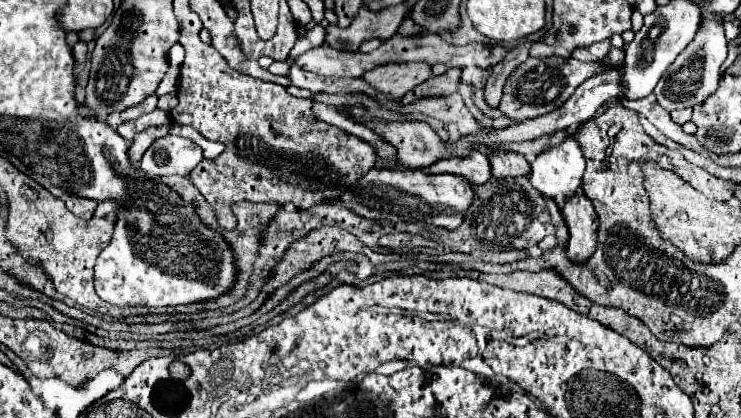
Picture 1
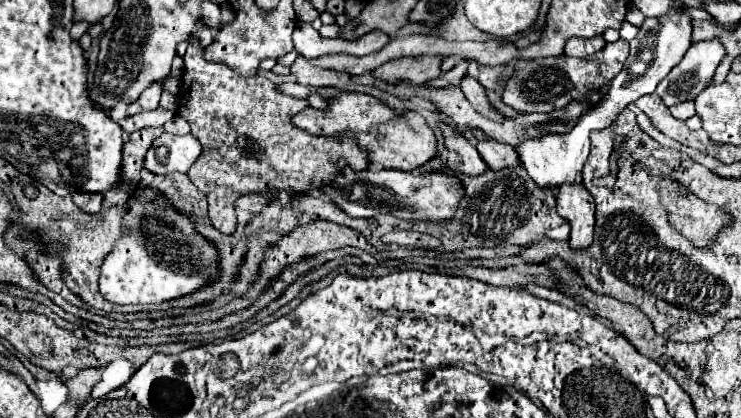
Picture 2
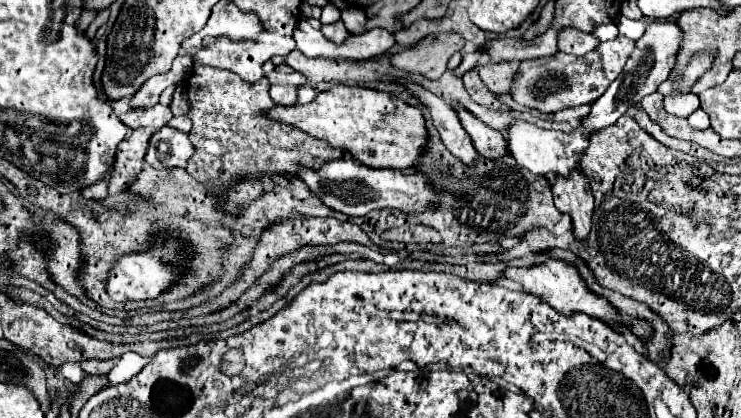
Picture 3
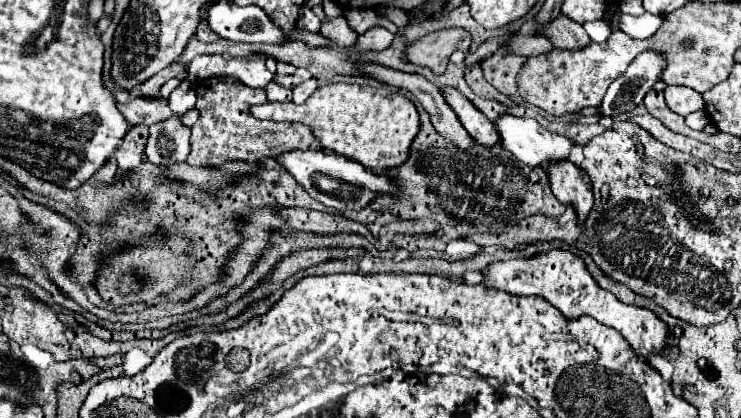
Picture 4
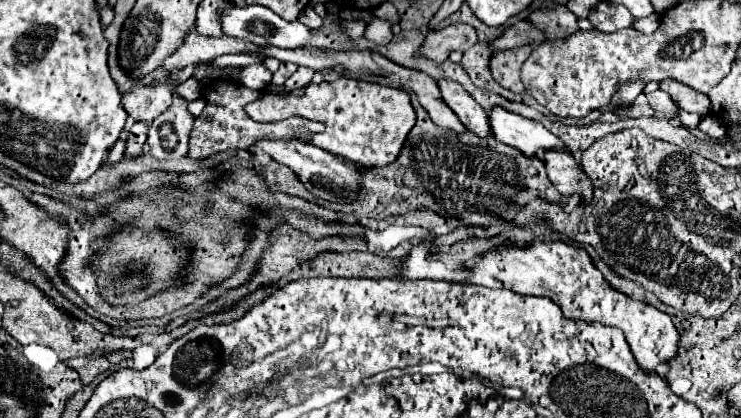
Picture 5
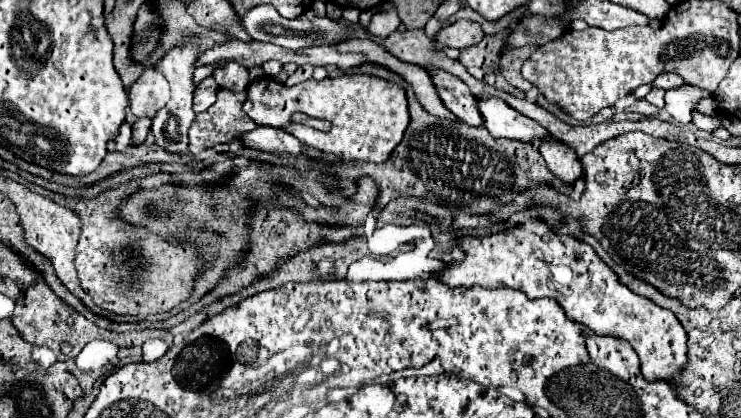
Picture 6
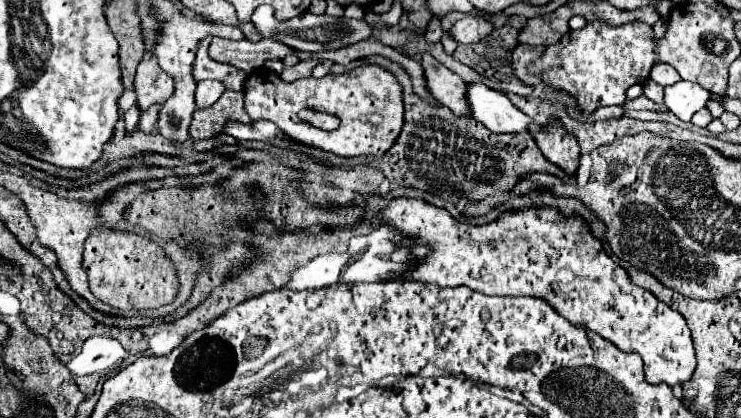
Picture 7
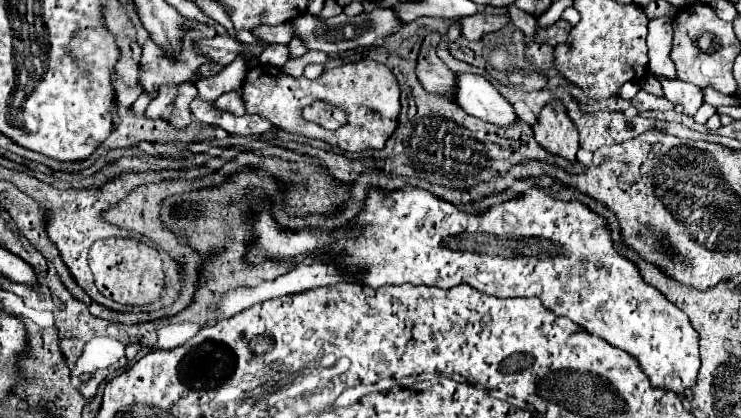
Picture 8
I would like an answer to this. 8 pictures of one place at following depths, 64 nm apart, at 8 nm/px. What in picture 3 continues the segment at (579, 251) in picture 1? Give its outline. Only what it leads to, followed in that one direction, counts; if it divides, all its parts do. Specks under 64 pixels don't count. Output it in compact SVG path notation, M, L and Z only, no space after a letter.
M574 170L568 178L556 178L552 186L554 204L562 214L570 214L572 232L576 240L586 240L592 228L592 212L594 212L594 196L588 184L588 178Z

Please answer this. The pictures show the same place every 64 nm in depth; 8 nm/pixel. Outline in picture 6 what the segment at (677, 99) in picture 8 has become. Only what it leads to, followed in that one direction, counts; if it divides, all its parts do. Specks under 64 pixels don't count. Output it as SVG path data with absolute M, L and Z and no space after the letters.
M692 86L668 90L666 92L666 112L678 124L690 124L692 122L692 108L704 96L710 96L710 94L704 94L704 90L696 90Z

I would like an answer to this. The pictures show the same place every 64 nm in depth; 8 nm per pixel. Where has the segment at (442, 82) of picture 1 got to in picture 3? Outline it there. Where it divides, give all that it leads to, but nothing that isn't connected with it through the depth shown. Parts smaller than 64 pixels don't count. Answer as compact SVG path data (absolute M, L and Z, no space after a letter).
M470 52L470 54L462 54L462 62L460 62L460 66L454 70L454 74L456 76L464 76L468 70L472 70L480 60L482 60L482 56L484 54L480 54L480 52Z

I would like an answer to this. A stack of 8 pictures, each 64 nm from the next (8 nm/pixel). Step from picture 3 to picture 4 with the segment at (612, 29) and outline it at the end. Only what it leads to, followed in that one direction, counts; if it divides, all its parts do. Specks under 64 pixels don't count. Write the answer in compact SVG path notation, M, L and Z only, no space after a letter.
M604 20L588 22L588 24L584 24L584 30L592 38L592 42L606 42L608 36L612 34L612 26L608 22L604 22Z

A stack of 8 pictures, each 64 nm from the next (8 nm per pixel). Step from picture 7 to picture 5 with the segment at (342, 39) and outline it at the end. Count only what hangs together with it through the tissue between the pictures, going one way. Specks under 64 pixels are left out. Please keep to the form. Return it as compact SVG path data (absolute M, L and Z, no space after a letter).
M228 2L224 6L224 10L220 12L220 24L222 24L224 36L240 38L240 40L246 40L246 42L252 42L252 44L258 44L258 46L278 46L278 48L286 48L286 50L300 48L308 38L314 36L314 30L306 28L302 22L298 22L298 20L296 22L286 22L266 6L240 8L240 6L232 6Z

